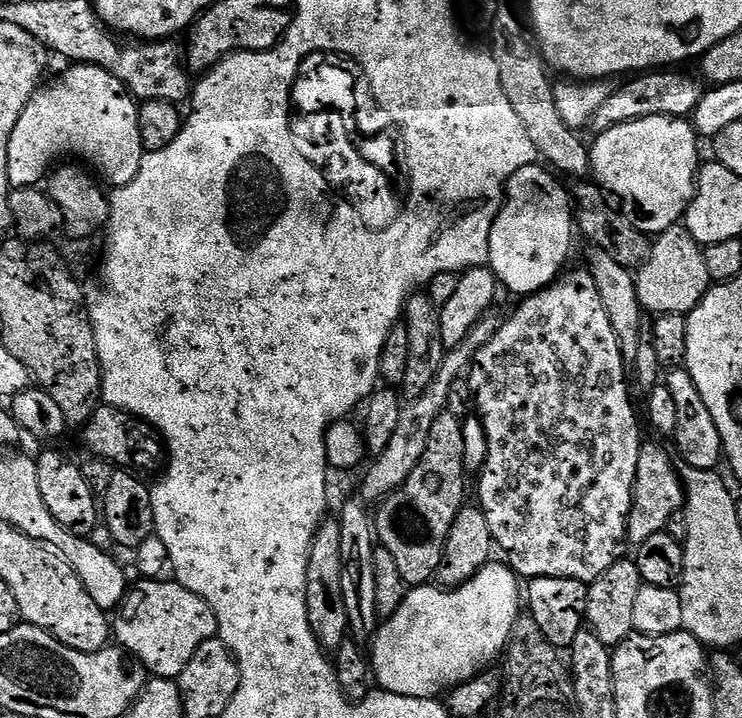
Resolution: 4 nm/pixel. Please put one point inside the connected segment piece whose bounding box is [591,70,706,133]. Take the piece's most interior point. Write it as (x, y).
(659, 92)

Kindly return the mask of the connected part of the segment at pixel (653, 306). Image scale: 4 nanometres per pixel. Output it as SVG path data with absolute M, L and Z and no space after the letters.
M683 226L668 228L652 240L648 261L635 273L638 302L645 313L678 316L699 306L710 287L704 251Z

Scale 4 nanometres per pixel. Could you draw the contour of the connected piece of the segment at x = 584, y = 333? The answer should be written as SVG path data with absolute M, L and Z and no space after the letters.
M588 270L568 272L552 281L547 288L535 292L533 296L525 296L520 304L501 323L500 329L476 351L476 359L472 362L472 392L476 395L478 419L484 423L488 439L488 457L484 467L478 473L480 479L480 500L478 506L486 514L486 522L490 522L490 534L495 547L509 552L506 557L517 577L525 581L538 578L570 578L591 582L597 580L610 566L625 559L624 548L628 542L628 515L632 509L632 491L636 485L638 474L638 458L640 457L640 424L636 421L636 408L632 405L632 396L628 393L628 376L619 349L618 338L615 337L606 306L602 306L602 297L596 287L594 278Z

